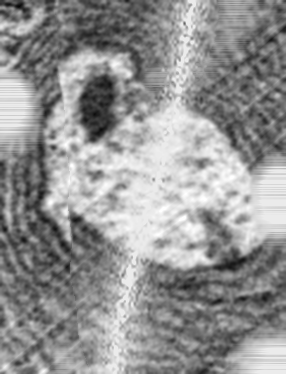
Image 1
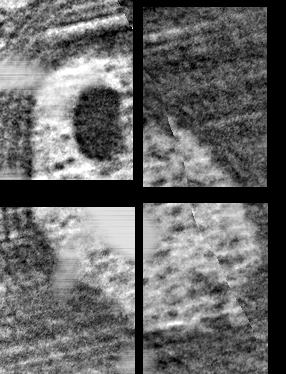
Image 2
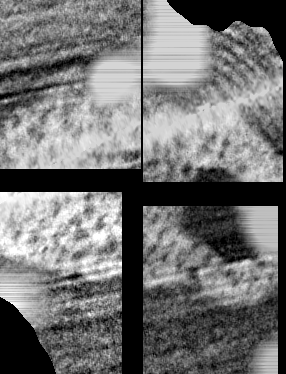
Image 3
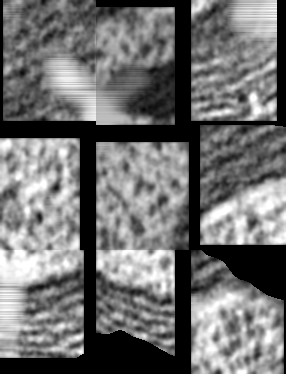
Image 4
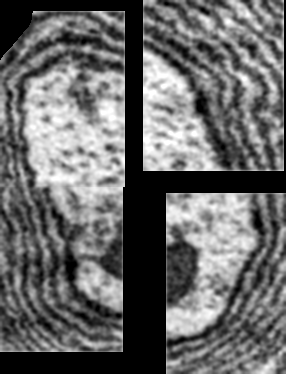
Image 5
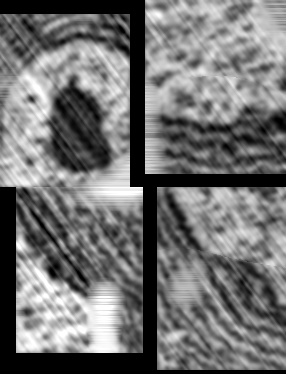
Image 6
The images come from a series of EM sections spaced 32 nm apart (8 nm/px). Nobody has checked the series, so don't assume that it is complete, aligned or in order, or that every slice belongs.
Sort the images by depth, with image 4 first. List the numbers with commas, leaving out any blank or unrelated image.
4, 6, 3, 2, 5, 1

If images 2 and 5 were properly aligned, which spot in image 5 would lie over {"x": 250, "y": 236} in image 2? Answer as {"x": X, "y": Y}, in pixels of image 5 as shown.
{"x": 27, "y": 100}

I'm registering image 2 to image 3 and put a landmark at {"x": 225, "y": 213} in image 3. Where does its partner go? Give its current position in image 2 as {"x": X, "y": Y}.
{"x": 87, "y": 131}

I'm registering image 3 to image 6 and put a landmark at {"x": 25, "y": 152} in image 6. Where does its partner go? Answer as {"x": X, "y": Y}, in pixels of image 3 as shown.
{"x": 247, "y": 152}

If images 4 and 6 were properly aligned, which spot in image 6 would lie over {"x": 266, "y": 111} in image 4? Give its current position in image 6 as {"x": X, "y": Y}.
{"x": 168, "y": 348}

